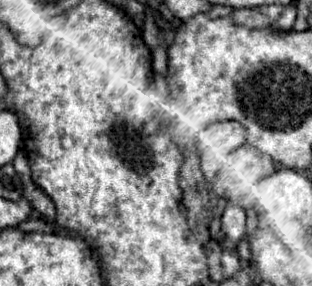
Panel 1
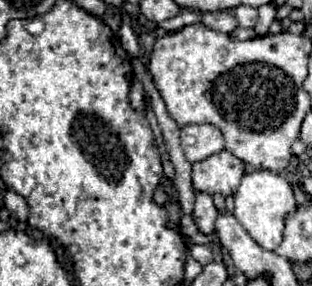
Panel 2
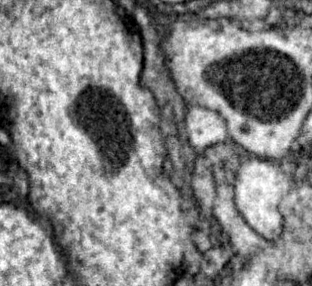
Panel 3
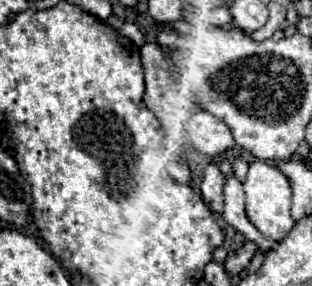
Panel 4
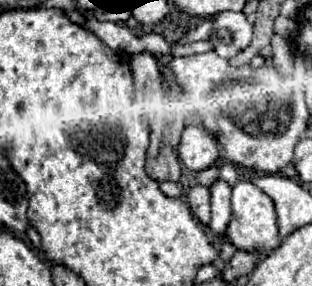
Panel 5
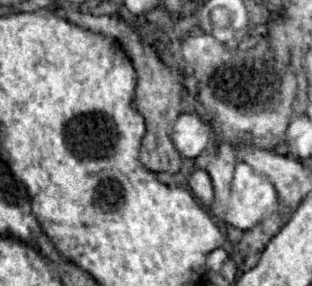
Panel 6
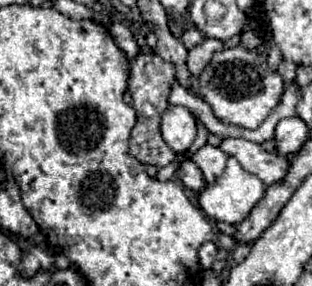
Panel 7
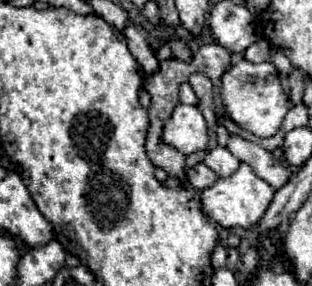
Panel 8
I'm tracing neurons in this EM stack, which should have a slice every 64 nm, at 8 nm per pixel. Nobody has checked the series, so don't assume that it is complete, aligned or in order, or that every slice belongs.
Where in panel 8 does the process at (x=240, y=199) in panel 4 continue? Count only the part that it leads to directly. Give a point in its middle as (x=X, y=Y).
(x=221, y=161)

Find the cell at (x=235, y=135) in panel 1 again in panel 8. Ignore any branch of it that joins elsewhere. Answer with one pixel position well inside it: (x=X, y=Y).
(x=187, y=131)

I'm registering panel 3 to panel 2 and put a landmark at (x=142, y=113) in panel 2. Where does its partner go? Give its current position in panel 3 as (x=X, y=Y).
(x=151, y=95)

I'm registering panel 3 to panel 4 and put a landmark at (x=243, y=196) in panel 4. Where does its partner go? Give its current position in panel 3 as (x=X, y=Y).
(x=232, y=190)

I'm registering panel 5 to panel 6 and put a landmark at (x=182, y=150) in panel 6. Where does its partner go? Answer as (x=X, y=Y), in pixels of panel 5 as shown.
(x=184, y=162)

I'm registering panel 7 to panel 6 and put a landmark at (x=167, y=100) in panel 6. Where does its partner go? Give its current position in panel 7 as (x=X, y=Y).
(x=159, y=92)

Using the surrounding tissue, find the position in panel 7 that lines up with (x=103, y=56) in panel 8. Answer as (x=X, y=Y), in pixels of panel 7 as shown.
(x=88, y=53)

